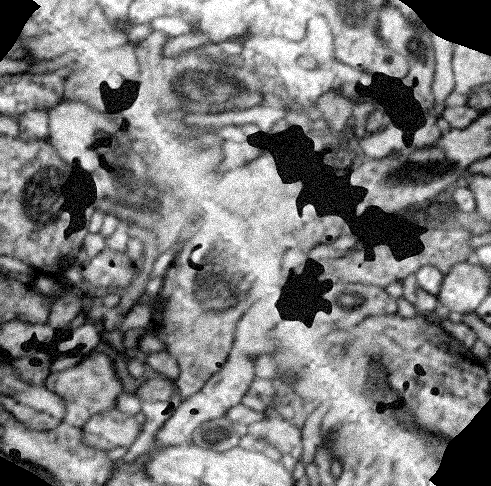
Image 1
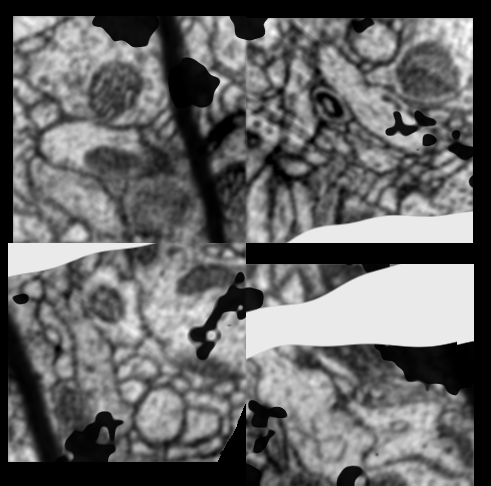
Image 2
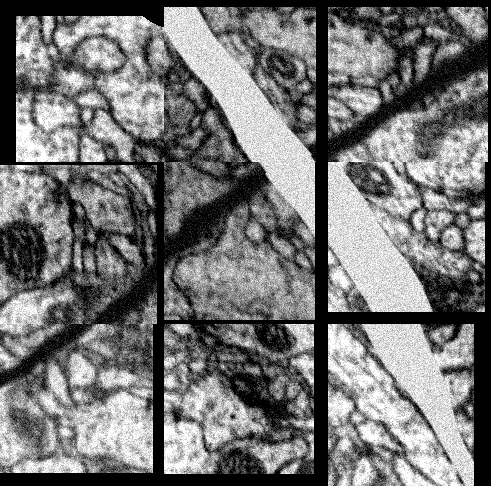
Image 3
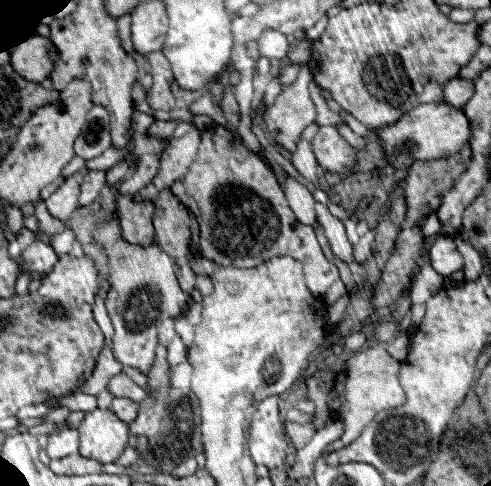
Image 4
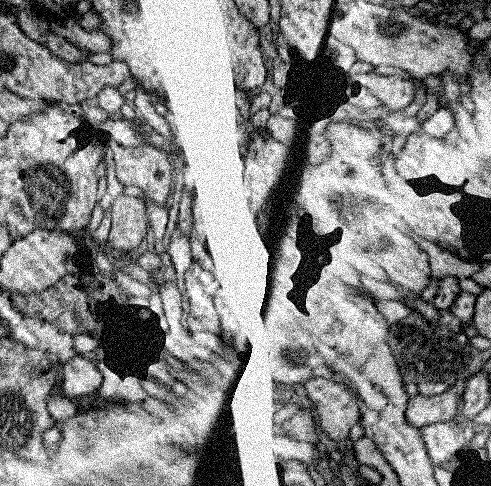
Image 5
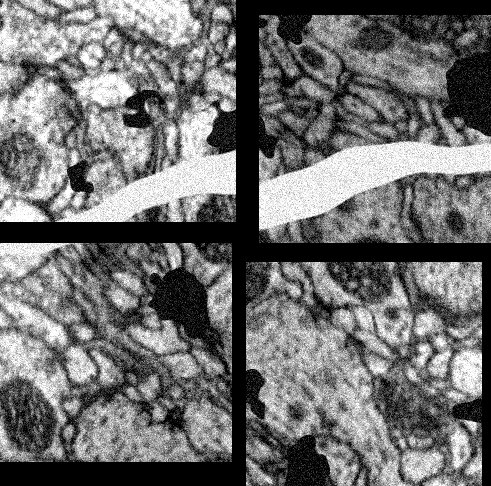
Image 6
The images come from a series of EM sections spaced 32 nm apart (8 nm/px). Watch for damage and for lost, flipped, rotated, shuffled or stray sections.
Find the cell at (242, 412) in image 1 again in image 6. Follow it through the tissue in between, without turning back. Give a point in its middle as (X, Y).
(353, 105)

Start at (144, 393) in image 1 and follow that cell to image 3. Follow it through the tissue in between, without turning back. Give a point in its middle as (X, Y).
(179, 111)

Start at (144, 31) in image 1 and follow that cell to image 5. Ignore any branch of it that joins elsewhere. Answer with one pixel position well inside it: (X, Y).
(60, 408)

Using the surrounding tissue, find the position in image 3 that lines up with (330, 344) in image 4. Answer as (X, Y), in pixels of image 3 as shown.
(216, 353)

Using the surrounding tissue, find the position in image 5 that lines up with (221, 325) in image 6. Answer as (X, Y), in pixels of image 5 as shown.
(235, 333)

